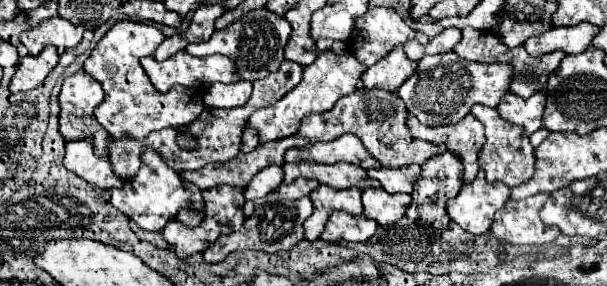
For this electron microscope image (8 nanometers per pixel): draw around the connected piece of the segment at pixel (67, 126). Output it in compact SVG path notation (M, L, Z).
M78 71L72 77L64 79L62 91L60 91L60 133L66 141L80 141L86 137L94 137L94 145L98 151L106 153L106 137L108 131L102 129L102 125L98 125L96 117L94 117L94 107L104 99L104 89L102 85L90 77L86 71Z

